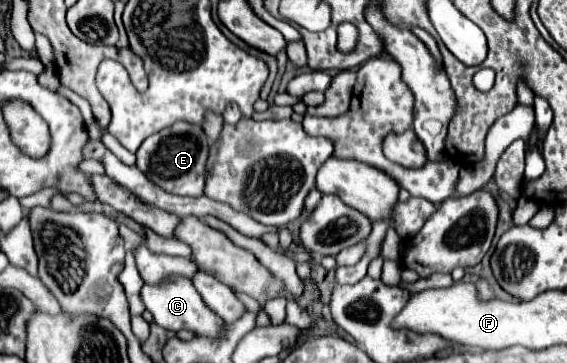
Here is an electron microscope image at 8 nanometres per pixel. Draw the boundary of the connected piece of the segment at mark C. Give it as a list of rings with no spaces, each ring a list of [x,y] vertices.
[[[172,275],[166,277],[164,281],[156,283],[156,285],[144,285],[140,291],[140,297],[146,305],[146,309],[154,315],[154,321],[168,329],[168,331],[180,331],[180,329],[192,329],[196,331],[196,335],[206,335],[206,337],[216,337],[216,333],[222,329],[224,321],[220,317],[216,317],[216,313],[212,313],[204,301],[200,299],[200,293],[194,289],[192,281],[188,277],[180,277],[180,275]]]

